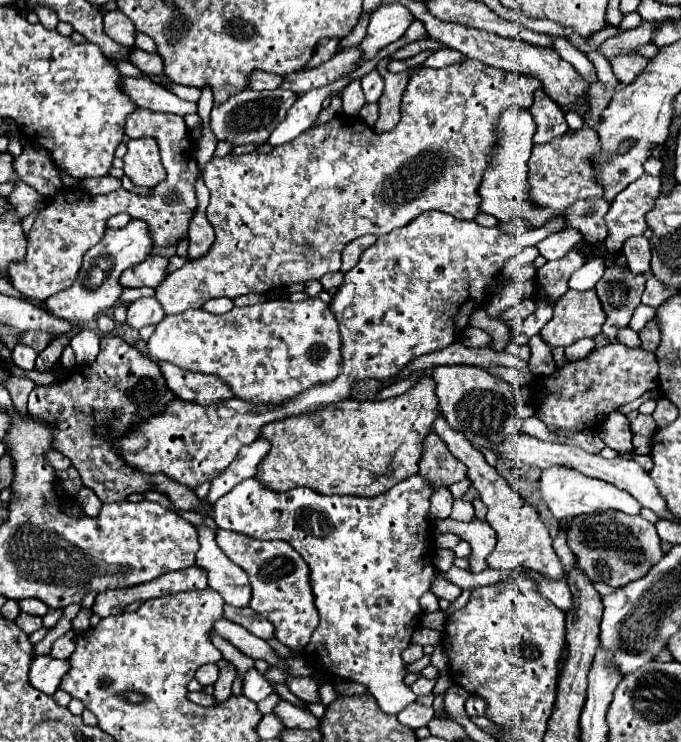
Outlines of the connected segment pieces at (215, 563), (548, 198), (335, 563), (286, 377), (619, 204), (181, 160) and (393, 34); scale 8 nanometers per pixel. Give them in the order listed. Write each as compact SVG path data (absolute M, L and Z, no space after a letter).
M204 524L194 528L200 542L200 550L196 552L196 566L206 570L208 586L214 588L226 604L248 606L252 590L244 570L240 570L232 560L228 560L226 554L218 548L212 528Z
M584 128L580 132L566 132L564 136L554 138L548 144L538 144L532 148L532 156L528 162L528 184L530 196L540 206L550 206L554 210L566 210L576 200L584 200L590 196L602 196L602 186L596 184L596 170L590 162L594 150L600 144L596 142L596 132L592 128Z
M414 474L398 482L394 488L374 498L322 496L308 488L294 488L294 490L278 494L258 484L258 480L248 478L240 482L238 486L234 486L228 494L224 494L212 508L212 518L218 528L248 534L258 540L284 540L292 544L296 552L302 554L302 558L306 560L310 568L310 584L314 592L314 602L320 612L320 624L314 630L310 644L306 646L306 652L314 658L314 662L322 670L338 678L364 684L368 692L378 700L380 709L386 714L398 714L402 708L416 700L416 695L404 683L407 671L401 654L410 644L410 638L414 632L412 626L420 624L422 608L418 600L424 592L430 590L432 580L436 580L438 576L464 590L464 588L478 588L478 586L494 584L516 572L528 572L536 578L540 592L550 602L554 602L564 612L572 608L572 594L568 590L566 580L546 580L544 576L532 570L518 568L512 572L508 570L498 572L498 570L488 568L480 574L472 574L460 568L450 568L448 572L436 570L432 562L432 550L436 548L436 544L434 544L434 534L432 534L432 520L428 518L428 510L430 510L428 500L432 492L434 492L434 486L420 474Z
M310 298L304 302L266 300L248 308L232 308L222 316L210 314L206 310L186 310L176 316L166 316L148 340L148 354L152 360L164 360L184 370L216 374L224 378L242 400L272 404L284 404L310 386L332 382L332 378L340 374L342 362L336 318L320 298Z
M642 174L638 180L634 180L626 190L622 190L614 202L612 202L612 216L606 216L606 222L608 222L608 236L604 240L608 252L616 254L620 252L620 246L624 244L626 238L630 236L638 236L638 234L644 234L648 224L644 220L644 216L656 206L656 198L660 196L660 178L654 178L654 176L648 176L648 174Z
M134 110L126 118L124 132L130 138L152 136L158 140L160 152L164 154L166 178L150 190L150 196L140 196L124 188L102 196L82 194L80 190L58 192L38 214L34 226L28 232L28 252L24 260L16 264L16 270L10 272L12 286L24 296L44 302L52 294L72 286L78 278L84 252L96 242L100 242L106 230L106 220L114 214L126 212L132 218L144 220L150 226L150 236L154 244L162 248L174 246L180 240L188 238L188 224L196 214L194 184L198 180L200 170L196 162L196 142L192 142L194 138L188 134L188 128L184 128L184 120L180 116L166 116L150 110Z
M400 2L380 6L376 12L372 12L368 34L360 44L364 50L364 58L370 60L376 56L380 48L400 40L412 22L414 22L414 16Z

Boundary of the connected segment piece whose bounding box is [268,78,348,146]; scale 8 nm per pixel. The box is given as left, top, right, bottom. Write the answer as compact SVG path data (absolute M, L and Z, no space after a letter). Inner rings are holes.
M340 78L340 82L334 82L332 86L324 86L324 88L318 88L318 90L312 90L300 96L288 110L286 120L280 122L276 130L270 134L268 144L272 146L286 144L294 140L298 134L302 134L304 130L308 130L318 120L318 114L322 110L322 100L332 96L332 92L336 90L344 90L346 84L348 84L348 78Z

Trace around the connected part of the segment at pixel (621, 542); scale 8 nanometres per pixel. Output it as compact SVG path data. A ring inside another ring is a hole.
M606 512L596 516L576 516L572 526L566 528L566 538L584 574L594 582L606 582L614 588L642 578L664 556L656 526L644 518L634 518L624 512L612 512L612 516Z

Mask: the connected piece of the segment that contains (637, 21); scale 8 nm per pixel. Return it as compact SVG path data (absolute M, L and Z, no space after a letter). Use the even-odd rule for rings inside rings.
M632 12L624 15L623 20L619 24L619 33L622 31L627 31L630 29L634 29L638 27L642 22L642 18L638 14L638 12Z

